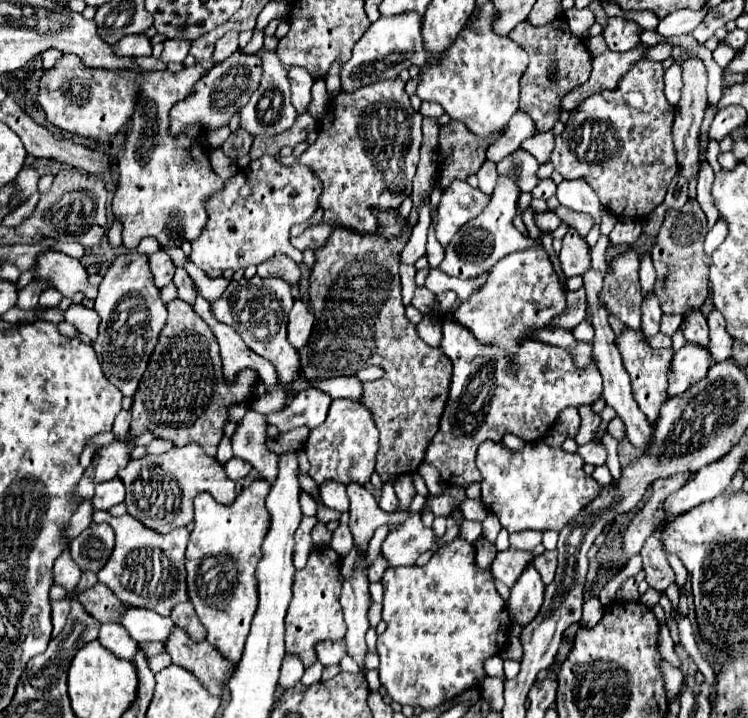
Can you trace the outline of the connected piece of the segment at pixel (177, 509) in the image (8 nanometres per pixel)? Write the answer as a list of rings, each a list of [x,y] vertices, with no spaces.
[[[189,443],[181,449],[173,447],[163,455],[145,455],[129,461],[129,465],[119,471],[119,479],[127,489],[127,513],[157,533],[169,533],[177,527],[189,525],[193,521],[193,499],[197,493],[209,491],[215,501],[223,505],[231,505],[237,497],[235,483],[227,479],[223,465],[205,455],[197,443]]]

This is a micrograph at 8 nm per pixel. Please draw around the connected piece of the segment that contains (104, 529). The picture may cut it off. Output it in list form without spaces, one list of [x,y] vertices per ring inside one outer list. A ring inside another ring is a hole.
[[[91,523],[79,537],[69,543],[73,561],[81,571],[99,573],[113,551],[113,529],[105,523]]]

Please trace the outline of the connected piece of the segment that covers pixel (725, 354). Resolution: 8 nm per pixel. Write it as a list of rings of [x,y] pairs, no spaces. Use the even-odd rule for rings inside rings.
[[[717,309],[709,311],[707,315],[707,323],[709,323],[709,349],[713,353],[713,359],[715,361],[725,361],[731,357],[731,335],[727,335],[725,331],[725,319],[723,315],[719,315]]]

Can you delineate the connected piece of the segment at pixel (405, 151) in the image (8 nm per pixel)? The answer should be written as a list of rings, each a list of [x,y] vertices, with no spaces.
[[[399,77],[389,79],[389,81],[379,81],[369,87],[361,87],[359,91],[353,91],[353,93],[339,93],[333,99],[327,115],[319,123],[317,141],[301,157],[291,155],[283,159],[287,165],[303,163],[311,167],[323,183],[323,195],[319,197],[319,205],[325,209],[325,223],[319,227],[307,229],[299,237],[293,237],[291,245],[297,247],[299,251],[307,247],[315,249],[327,241],[333,225],[351,227],[359,233],[375,231],[377,219],[371,215],[369,209],[371,207],[377,207],[383,211],[397,209],[405,201],[405,197],[411,193],[411,183],[413,183],[413,175],[419,163],[419,149],[421,149],[421,139],[423,139],[421,121],[423,121],[421,113],[417,113],[409,103],[409,95],[405,93],[405,81]]]

